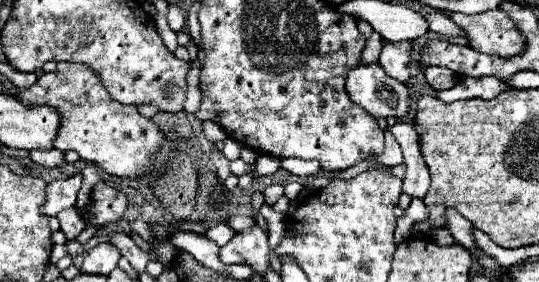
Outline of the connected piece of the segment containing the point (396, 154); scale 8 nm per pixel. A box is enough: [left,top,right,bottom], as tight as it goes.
[370,131,403,166]

